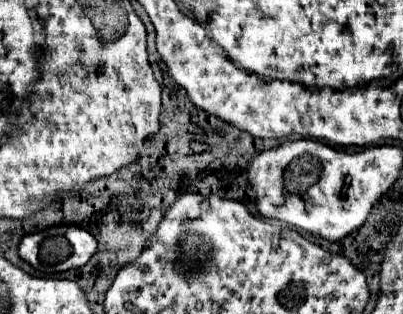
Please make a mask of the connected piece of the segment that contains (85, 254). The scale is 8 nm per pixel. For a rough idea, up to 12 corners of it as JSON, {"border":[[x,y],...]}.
{"border":[[77,225],[29,233],[21,259],[41,273],[83,267],[97,241]]}

